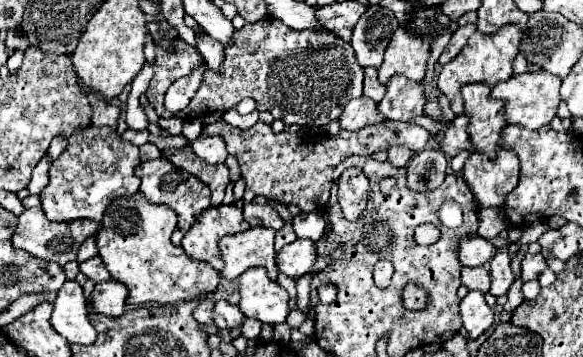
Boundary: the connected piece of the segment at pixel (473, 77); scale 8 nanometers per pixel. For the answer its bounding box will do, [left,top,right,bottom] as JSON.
[438,25,522,115]

